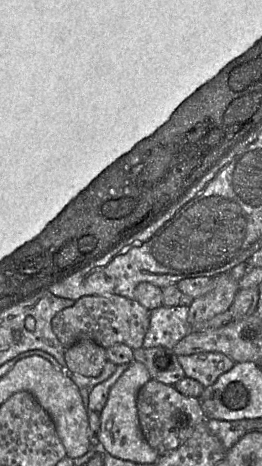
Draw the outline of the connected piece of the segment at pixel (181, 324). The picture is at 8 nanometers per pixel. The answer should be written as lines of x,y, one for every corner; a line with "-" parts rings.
160,306
150,311
150,325
143,348
165,347
172,350
192,327
188,322
188,307

